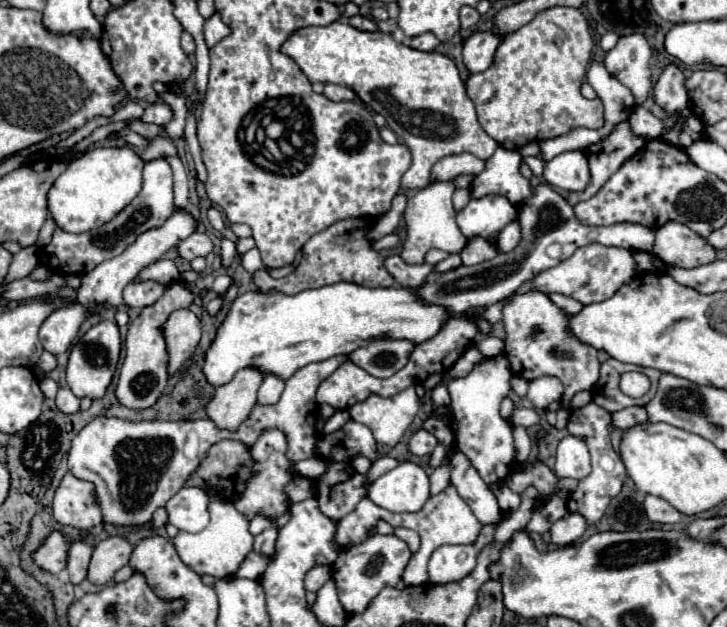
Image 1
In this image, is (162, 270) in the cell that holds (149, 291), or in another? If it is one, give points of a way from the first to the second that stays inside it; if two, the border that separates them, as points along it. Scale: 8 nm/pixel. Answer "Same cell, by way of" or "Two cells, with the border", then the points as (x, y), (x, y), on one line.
Two cells, with the border (135, 281), (155, 280), (156, 282), (159, 282), (160, 284), (163, 284), (166, 287)

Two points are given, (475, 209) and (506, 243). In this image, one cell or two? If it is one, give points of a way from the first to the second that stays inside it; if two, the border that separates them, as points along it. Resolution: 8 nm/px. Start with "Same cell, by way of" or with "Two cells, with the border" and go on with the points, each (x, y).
Two cells, with the border (496, 239), (498, 239), (498, 234), (510, 222), (512, 222), (512, 220), (519, 219)

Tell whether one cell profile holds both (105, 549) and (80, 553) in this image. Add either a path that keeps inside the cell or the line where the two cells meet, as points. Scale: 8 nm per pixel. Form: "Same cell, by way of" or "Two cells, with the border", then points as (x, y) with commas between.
Two cells, with the border (87, 579), (88, 568), (90, 567), (92, 554), (94, 553), (93, 544)

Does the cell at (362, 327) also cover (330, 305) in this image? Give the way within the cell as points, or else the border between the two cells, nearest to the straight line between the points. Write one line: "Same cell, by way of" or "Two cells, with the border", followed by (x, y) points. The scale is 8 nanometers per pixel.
Same cell, by way of (340, 327)

